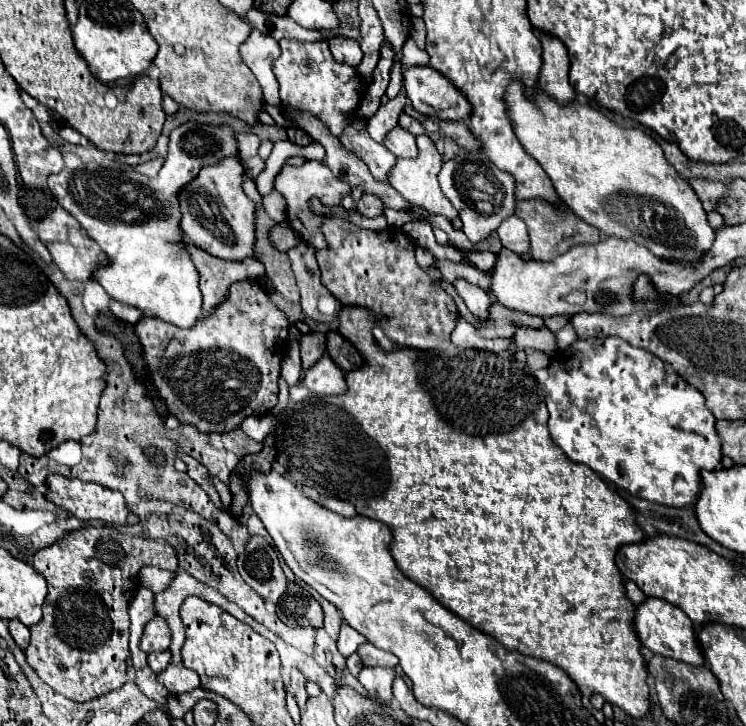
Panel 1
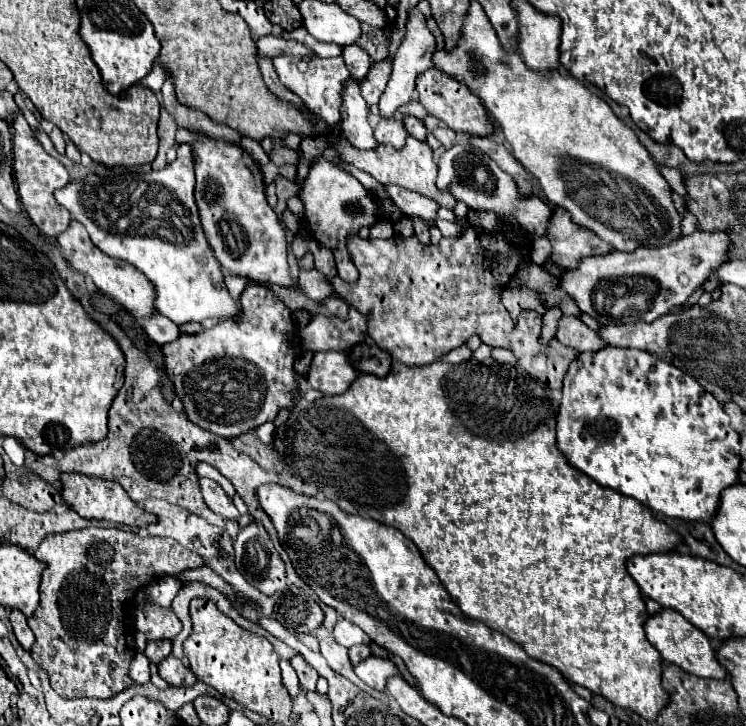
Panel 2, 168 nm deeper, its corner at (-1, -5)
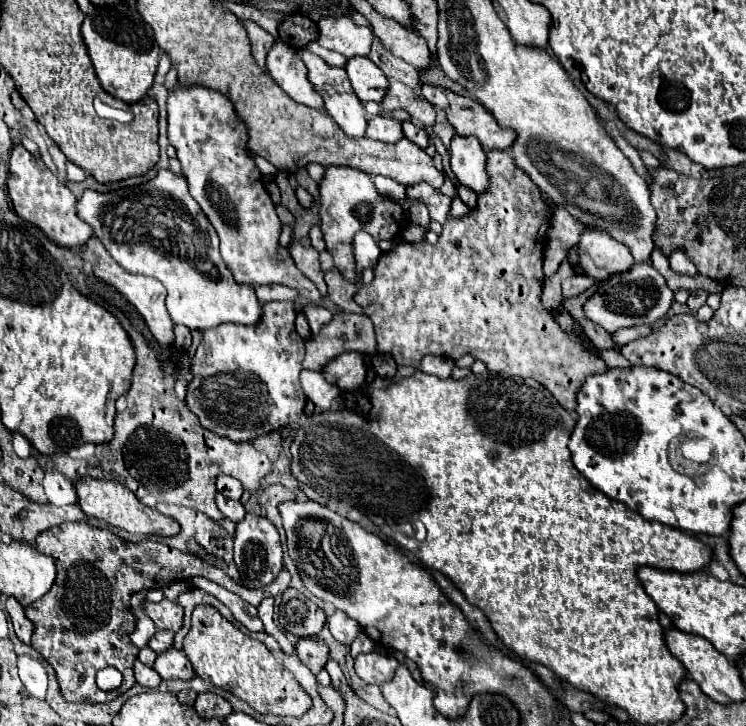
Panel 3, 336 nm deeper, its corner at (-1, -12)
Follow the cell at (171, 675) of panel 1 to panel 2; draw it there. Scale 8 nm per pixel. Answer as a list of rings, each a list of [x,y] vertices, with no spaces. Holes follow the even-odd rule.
[[[174,655],[166,657],[158,663],[158,673],[168,685],[174,685],[174,687],[190,687],[196,683],[192,669],[186,667],[186,663],[176,659]]]

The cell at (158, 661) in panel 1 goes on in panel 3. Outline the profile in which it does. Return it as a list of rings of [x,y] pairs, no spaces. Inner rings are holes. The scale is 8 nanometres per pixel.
[[[156,632],[156,634],[150,638],[148,646],[150,646],[154,652],[162,654],[162,652],[166,652],[166,650],[172,648],[172,638],[174,638],[172,632]]]

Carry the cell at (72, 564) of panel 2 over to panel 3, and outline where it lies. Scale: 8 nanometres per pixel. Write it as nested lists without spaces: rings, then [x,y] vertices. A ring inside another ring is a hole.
[[[86,522],[62,524],[62,528],[42,532],[36,538],[36,550],[54,558],[56,580],[42,598],[26,608],[26,616],[34,624],[32,648],[54,668],[66,702],[110,702],[136,684],[132,664],[138,648],[128,638],[136,628],[136,616],[130,608],[130,596],[134,592],[144,588],[160,590],[162,582],[168,586],[178,580],[202,576],[238,594],[248,604],[258,606],[264,598],[274,598],[290,586],[290,574],[282,570],[270,588],[250,590],[194,554],[152,540],[130,542]],[[106,666],[116,666],[124,674],[124,684],[118,690],[104,692],[96,686],[96,672]]]

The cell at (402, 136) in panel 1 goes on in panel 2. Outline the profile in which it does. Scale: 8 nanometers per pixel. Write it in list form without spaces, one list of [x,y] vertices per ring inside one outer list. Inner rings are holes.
[[[382,117],[380,123],[374,129],[374,137],[376,137],[378,143],[390,143],[396,149],[402,149],[408,133],[406,133],[406,129],[404,129],[404,125],[402,125],[400,119],[394,119],[394,117],[384,119]]]

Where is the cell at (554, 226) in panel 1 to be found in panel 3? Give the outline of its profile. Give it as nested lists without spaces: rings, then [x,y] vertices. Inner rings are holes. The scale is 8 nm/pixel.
[[[586,228],[580,234],[578,266],[584,276],[594,280],[606,280],[606,276],[632,268],[632,264],[634,258],[630,250],[606,232]]]

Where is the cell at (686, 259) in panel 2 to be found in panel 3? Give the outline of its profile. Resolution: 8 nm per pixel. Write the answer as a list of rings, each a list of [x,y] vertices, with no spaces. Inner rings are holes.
[[[652,262],[634,264],[630,270],[612,274],[608,280],[596,282],[596,292],[586,300],[584,314],[590,322],[602,326],[608,332],[616,332],[624,326],[646,324],[652,326],[656,320],[666,316],[674,302],[674,292],[668,288],[666,278],[652,266]]]

